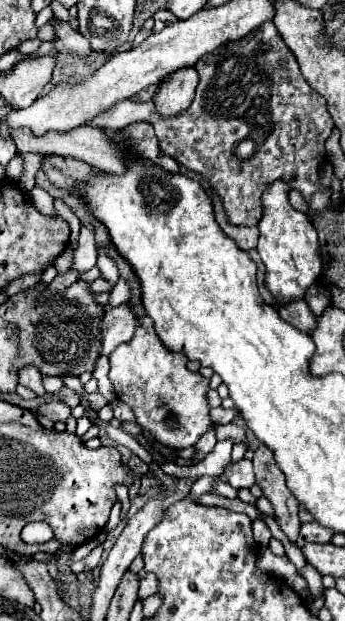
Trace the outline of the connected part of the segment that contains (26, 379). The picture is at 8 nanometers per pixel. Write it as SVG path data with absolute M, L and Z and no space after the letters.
M25 366L25 368L19 370L19 384L35 390L37 396L45 394L45 388L41 384L41 372L37 372L35 366Z

